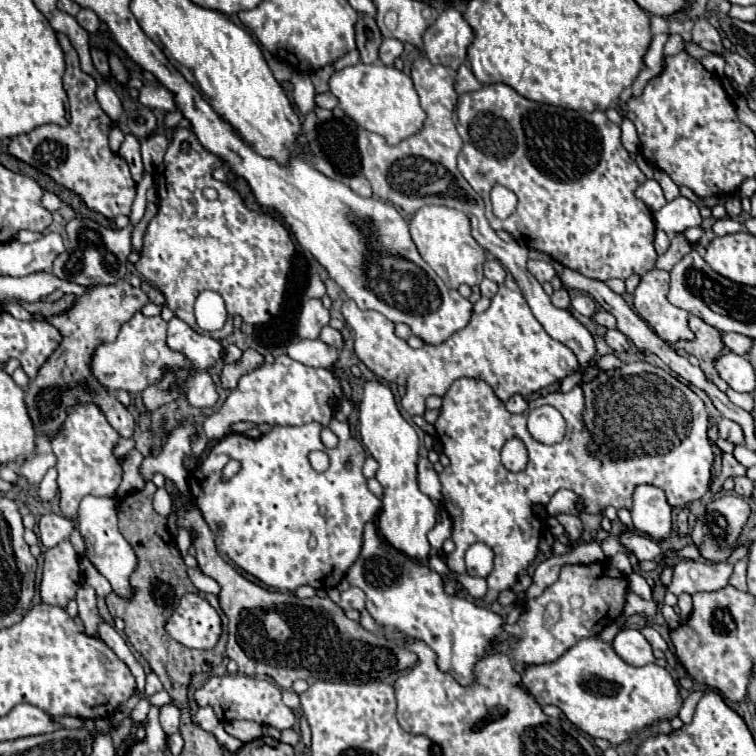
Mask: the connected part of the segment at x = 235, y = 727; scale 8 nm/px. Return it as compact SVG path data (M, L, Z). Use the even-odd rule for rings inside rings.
M230 721L230 723L226 723L226 731L232 737L240 739L242 743L248 743L248 741L262 737L262 727L254 721Z

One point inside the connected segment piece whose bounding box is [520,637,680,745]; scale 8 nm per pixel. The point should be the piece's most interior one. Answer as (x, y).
(589, 679)

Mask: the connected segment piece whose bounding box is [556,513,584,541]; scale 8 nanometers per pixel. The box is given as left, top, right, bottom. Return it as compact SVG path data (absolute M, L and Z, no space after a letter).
M562 513L562 515L556 515L556 519L562 523L562 527L566 529L566 533L570 535L572 541L580 541L584 527L582 527L582 521L580 521L578 517L574 517L574 515L564 515L564 513Z

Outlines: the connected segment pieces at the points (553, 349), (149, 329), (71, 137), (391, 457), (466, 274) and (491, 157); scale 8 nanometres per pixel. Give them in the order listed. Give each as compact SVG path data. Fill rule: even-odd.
M510 275L492 297L490 309L484 313L472 313L470 323L440 345L412 349L404 339L394 335L392 321L378 311L358 309L350 299L344 301L342 315L354 333L354 351L358 359L376 377L388 383L406 385L402 407L408 411L408 415L424 415L424 399L428 395L442 397L460 377L484 379L502 401L508 401L514 393L528 397L542 387L558 383L580 367L576 355L544 331L544 327L532 315L514 277Z
M136 313L130 321L126 321L112 343L102 343L90 361L90 369L98 383L102 383L110 391L128 391L142 393L148 385L156 385L162 377L162 367L172 365L188 365L188 359L182 353L174 353L166 345L166 321L162 317L144 317Z
M58 33L58 41L66 55L64 89L70 101L70 123L66 127L42 125L32 133L14 137L8 149L16 159L36 167L38 171L50 175L56 183L80 195L80 199L90 209L102 213L104 217L116 219L118 215L130 215L132 203L136 197L136 183L130 175L126 159L122 159L118 153L114 153L108 147L108 133L114 123L98 105L94 95L96 81L80 69L78 53L70 45L68 37Z
M366 381L364 395L358 409L360 419L360 437L370 455L378 461L376 479L384 487L384 507L378 517L378 529L390 545L406 553L416 561L424 561L430 553L430 543L426 539L428 531L436 525L436 505L418 489L418 449L420 441L414 427L400 415L394 401L394 393L388 385L380 381Z
M426 205L412 217L410 235L422 259L438 273L438 277L450 289L458 289L462 283L474 287L484 279L482 269L486 261L486 251L470 235L470 219L462 211L450 207Z
M494 83L480 91L462 93L456 113L456 129L464 141L458 169L484 199L486 217L494 231L504 229L520 245L538 249L560 265L598 281L608 281L612 277L624 281L630 275L646 275L654 269L658 255L652 245L656 229L652 211L634 195L636 187L646 181L646 175L622 147L620 127L608 121L604 111L566 111L562 107L530 101L512 87ZM494 185L504 185L518 197L518 207L508 219L498 219L492 213L490 191Z

